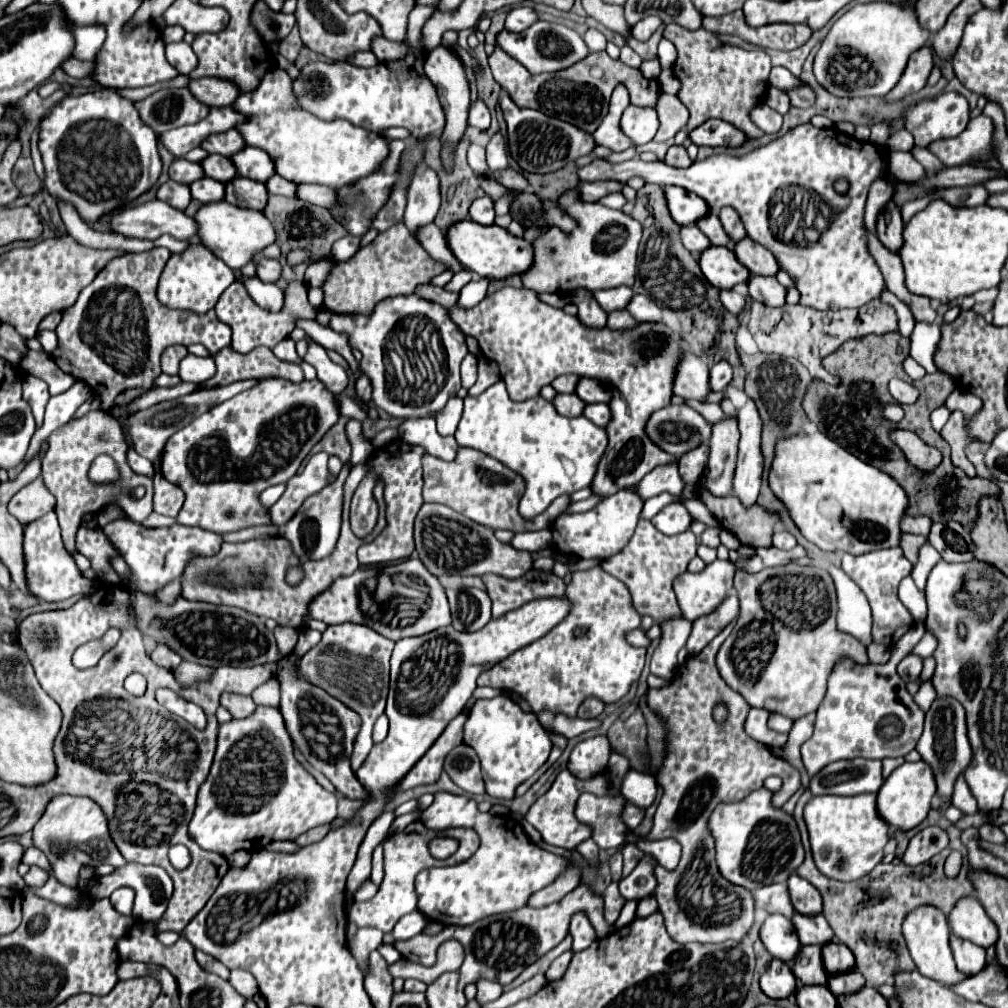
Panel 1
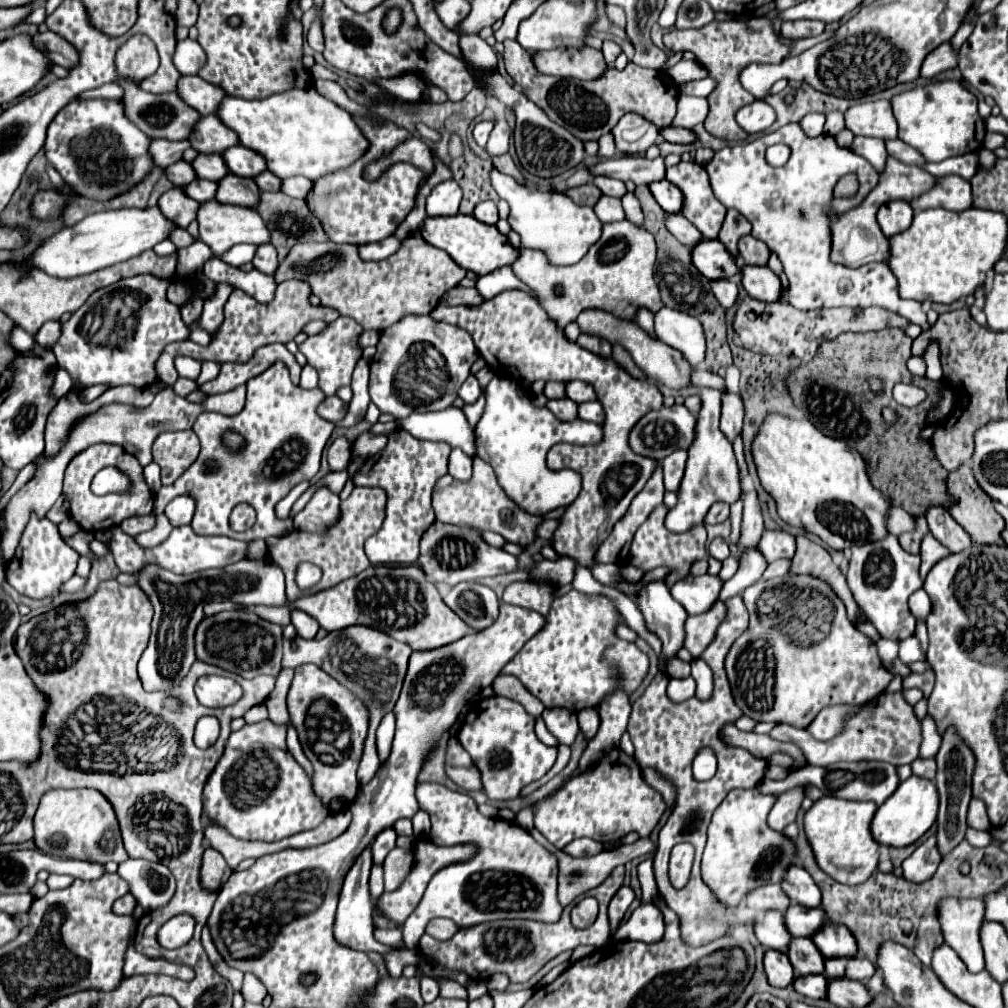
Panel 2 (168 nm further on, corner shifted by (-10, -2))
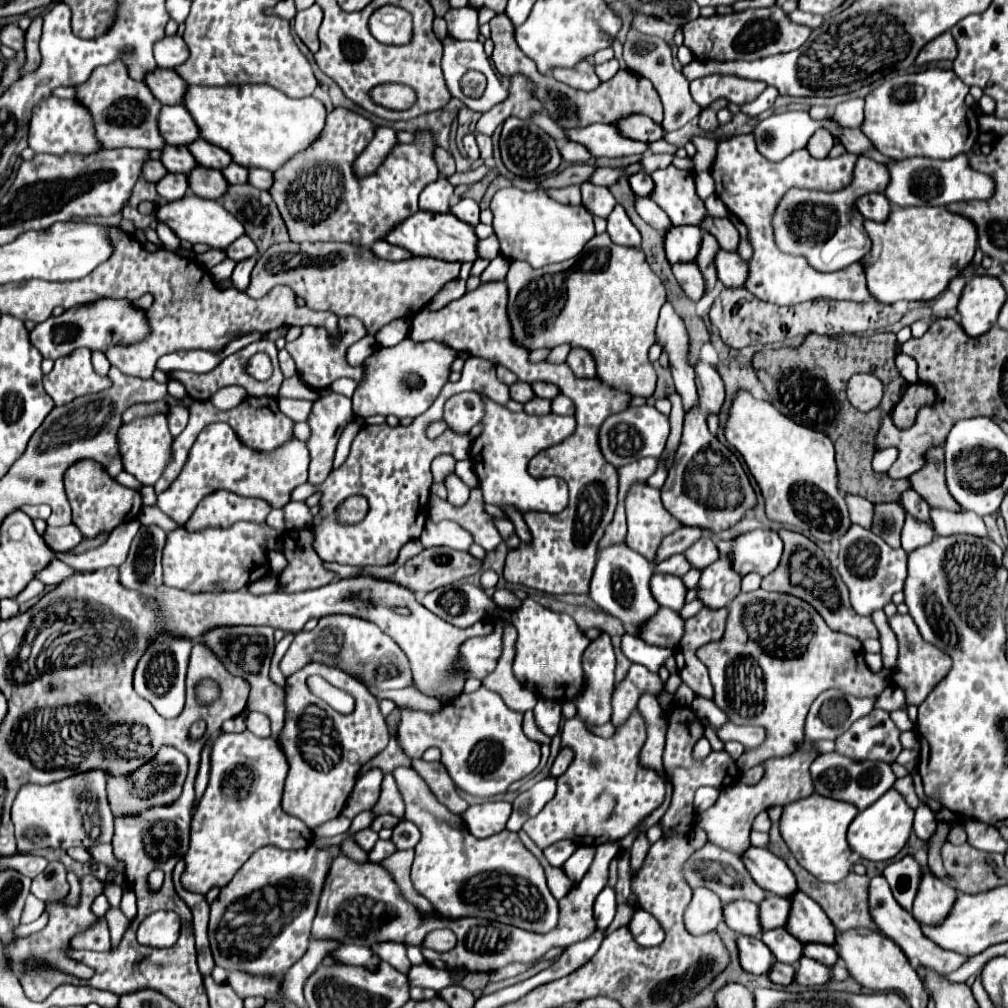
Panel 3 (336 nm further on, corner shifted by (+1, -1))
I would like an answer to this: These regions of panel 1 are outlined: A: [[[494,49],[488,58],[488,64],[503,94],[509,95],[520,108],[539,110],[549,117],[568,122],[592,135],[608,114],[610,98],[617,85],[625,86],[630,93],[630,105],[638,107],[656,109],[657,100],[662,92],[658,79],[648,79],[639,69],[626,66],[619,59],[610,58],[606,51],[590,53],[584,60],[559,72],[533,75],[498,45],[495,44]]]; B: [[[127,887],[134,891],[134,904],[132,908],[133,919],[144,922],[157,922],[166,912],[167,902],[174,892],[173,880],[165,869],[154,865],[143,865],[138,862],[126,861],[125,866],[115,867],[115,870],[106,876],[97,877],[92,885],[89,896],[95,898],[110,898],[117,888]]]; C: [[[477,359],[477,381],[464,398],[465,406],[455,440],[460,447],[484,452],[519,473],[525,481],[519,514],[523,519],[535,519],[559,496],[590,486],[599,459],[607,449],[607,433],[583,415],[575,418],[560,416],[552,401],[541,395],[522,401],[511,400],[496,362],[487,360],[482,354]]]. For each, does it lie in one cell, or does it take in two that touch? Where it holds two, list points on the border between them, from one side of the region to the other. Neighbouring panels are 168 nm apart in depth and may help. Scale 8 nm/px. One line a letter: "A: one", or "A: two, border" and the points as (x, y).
A: one
B: one
C: two, border (500, 379), (489, 385), (478, 395), (467, 396)

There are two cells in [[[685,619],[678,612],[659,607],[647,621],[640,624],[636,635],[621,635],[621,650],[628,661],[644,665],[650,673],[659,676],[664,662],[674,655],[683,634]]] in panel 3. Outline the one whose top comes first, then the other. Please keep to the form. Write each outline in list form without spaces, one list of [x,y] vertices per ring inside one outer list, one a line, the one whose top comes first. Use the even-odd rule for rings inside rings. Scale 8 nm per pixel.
[[[659,607],[647,621],[640,624],[636,636],[649,645],[674,650],[682,637],[684,623],[685,619],[681,619],[678,612]]]
[[[628,633],[621,635],[620,647],[628,661],[644,665],[655,676],[659,676],[659,670],[666,659],[674,655],[674,650],[649,645],[644,640],[639,640],[638,636]]]

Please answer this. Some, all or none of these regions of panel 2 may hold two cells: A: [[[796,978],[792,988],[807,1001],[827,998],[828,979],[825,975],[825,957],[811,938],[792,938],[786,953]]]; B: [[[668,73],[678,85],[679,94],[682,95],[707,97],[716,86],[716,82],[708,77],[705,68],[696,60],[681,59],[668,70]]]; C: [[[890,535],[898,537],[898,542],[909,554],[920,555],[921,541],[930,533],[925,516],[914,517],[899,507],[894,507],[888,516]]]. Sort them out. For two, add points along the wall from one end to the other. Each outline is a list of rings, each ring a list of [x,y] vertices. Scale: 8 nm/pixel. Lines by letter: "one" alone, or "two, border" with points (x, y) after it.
A: two, border (823, 975), (821, 973), (810, 973), (806, 976), (796, 976)
B: two, border (707, 77), (684, 81), (678, 85)
C: two, border (916, 517), (915, 528), (911, 532), (903, 532), (898, 537)

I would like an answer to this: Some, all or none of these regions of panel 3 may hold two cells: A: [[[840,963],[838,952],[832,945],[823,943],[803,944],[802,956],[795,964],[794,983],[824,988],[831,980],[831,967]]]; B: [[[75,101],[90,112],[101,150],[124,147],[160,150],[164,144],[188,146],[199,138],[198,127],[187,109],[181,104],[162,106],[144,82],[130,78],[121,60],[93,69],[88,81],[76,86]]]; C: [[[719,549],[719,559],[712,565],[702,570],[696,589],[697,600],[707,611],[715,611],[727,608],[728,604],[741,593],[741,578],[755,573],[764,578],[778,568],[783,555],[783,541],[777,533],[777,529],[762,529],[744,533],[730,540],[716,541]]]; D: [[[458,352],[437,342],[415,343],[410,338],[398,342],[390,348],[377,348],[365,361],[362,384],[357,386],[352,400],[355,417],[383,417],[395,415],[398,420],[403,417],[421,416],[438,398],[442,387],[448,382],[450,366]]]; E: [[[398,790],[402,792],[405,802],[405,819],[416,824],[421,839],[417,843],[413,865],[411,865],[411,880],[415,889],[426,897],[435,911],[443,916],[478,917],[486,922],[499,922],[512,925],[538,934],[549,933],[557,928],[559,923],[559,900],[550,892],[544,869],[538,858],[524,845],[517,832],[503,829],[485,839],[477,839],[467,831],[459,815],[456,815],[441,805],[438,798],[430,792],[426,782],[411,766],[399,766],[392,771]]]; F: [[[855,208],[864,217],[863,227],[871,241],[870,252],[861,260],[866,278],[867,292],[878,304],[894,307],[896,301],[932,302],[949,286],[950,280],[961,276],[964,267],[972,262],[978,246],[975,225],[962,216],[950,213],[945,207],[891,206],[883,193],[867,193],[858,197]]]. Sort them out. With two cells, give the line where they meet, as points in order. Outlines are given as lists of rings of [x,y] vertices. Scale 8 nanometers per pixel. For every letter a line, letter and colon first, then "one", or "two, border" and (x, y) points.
A: two, border (802, 956), (808, 956), (830, 968)
B: two, border (162, 106), (158, 110), (156, 124), (159, 134), (165, 143)
C: two, border (719, 556), (723, 555), (729, 561), (730, 567), (740, 578)
D: one
E: one
F: two, border (892, 207), (885, 219), (876, 221), (867, 218), (865, 220)

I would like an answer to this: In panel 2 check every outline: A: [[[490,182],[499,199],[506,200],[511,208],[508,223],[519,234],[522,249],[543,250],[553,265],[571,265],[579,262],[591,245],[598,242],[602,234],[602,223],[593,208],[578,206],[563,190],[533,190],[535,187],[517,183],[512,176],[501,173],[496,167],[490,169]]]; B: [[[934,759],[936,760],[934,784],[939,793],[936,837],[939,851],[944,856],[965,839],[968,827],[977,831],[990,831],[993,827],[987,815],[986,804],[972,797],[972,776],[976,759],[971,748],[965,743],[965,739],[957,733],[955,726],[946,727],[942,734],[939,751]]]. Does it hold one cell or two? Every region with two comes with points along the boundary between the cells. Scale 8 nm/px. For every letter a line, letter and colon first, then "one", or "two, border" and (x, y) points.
A: one
B: two, border (971, 796), (965, 814), (968, 826)

